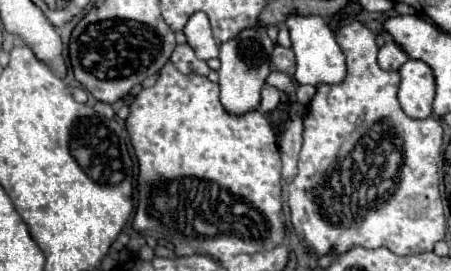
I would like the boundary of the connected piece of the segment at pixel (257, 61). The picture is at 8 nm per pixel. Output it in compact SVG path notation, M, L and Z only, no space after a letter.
M264 26L246 28L238 38L232 38L220 46L220 102L230 114L244 114L256 110L260 106L260 90L264 86L266 76L270 74L270 54L274 50L274 42L268 38Z

